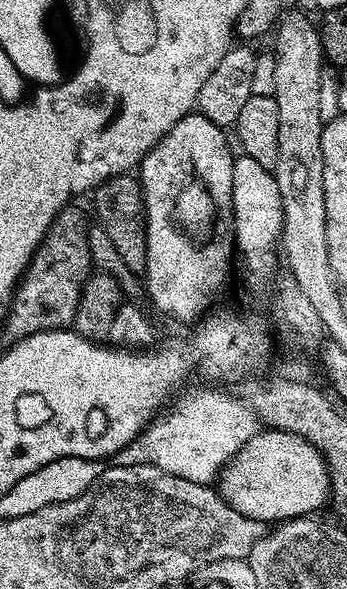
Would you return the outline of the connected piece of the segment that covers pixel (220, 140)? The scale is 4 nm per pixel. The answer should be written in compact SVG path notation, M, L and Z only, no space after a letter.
M192 113L181 117L181 121L177 121L177 125L169 129L166 137L145 156L138 168L138 178L146 181L148 185L147 198L153 199L157 195L167 197L165 191L177 191L183 181L187 183L191 179L191 175L195 175L195 179L199 179L197 175L205 175L201 179L209 179L205 183L209 183L213 201L225 201L225 195L219 193L227 193L231 188L236 160L236 156L231 155L230 145L227 144L227 134L224 128L218 127L204 115Z

